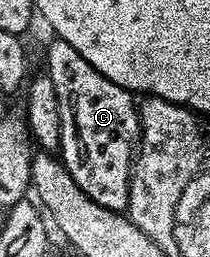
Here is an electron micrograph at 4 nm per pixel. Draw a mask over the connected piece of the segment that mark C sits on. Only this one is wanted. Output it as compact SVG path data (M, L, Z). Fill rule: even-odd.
M50 39L49 49L45 52L44 71L51 78L51 86L55 86L55 98L59 98L59 122L61 123L61 146L59 159L68 170L70 178L98 204L112 212L124 213L129 207L129 174L133 170L135 159L135 141L141 131L139 108L135 103L134 93L111 82L75 46L66 40Z

